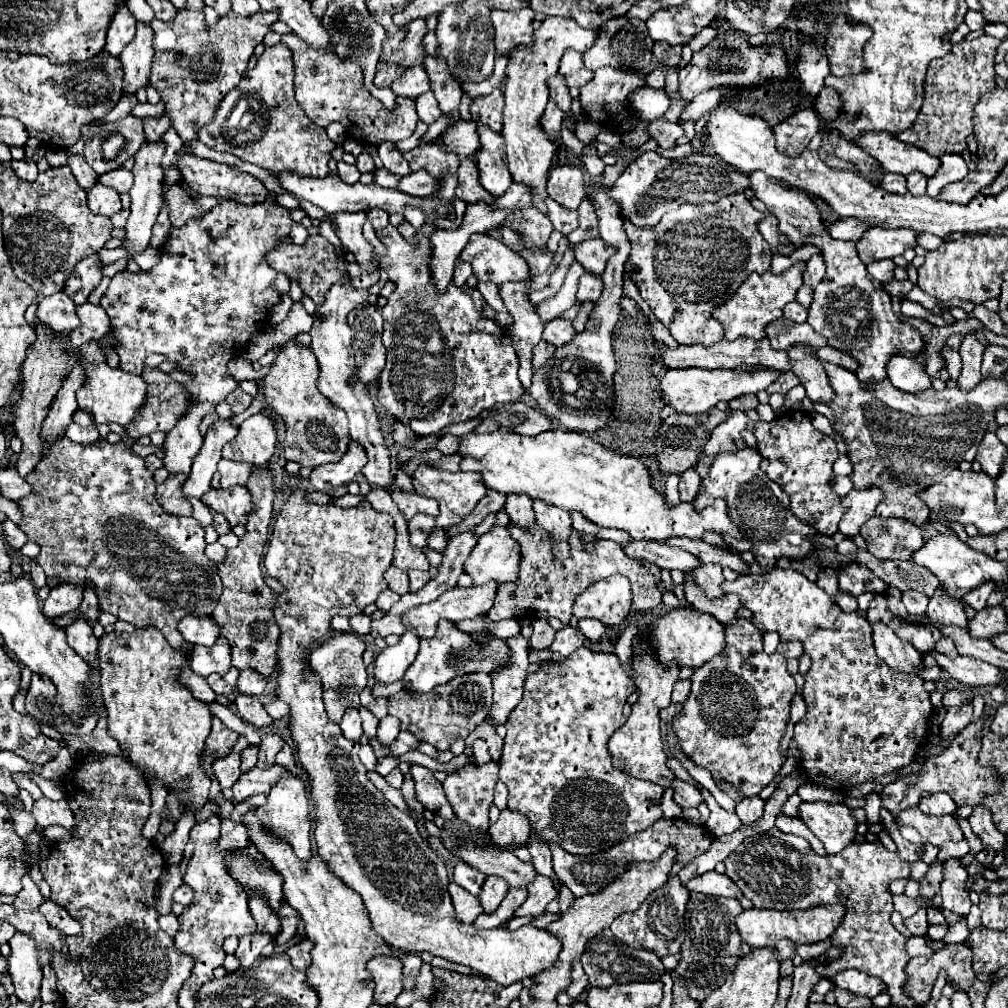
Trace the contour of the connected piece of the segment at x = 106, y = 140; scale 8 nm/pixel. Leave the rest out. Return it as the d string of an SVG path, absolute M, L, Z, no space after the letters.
M128 116L116 122L102 122L94 136L84 146L84 158L90 168L100 176L122 168L138 148L146 142L144 120Z

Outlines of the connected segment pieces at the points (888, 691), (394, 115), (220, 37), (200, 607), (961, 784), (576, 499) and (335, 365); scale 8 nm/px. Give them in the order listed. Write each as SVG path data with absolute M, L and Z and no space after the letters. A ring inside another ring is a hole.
M840 614L832 628L818 630L804 642L804 652L812 658L812 668L804 676L806 682L802 690L808 712L794 726L794 742L802 754L802 770L814 784L848 790L856 784L872 782L876 776L894 774L918 756L922 742L928 738L934 714L930 694L924 690L920 676L898 674L886 668L886 662L874 652L872 626L862 614Z
M294 32L284 34L282 42L292 50L292 58L294 58L296 100L314 124L326 128L330 122L336 120L344 126L346 136L362 144L376 144L376 146L386 140L398 142L414 134L418 124L418 114L416 114L416 102L412 98L398 96L394 108L388 112L384 104L378 98L374 98L364 86L364 76L356 62L338 60L338 56L334 56L326 48L314 50Z
M178 10L172 22L150 22L154 28L156 52L152 60L150 86L156 88L160 98L166 102L170 124L176 128L184 142L196 138L198 128L214 118L216 106L232 88L238 86L256 44L262 42L270 30L270 24L276 20L278 16L274 16L274 12L258 12L248 18L228 12L228 16L220 18L218 24L208 26L204 12ZM168 28L174 32L174 36L168 36Z
M66 436L58 442L58 448L26 476L28 484L32 484L32 494L18 502L24 512L20 528L28 534L28 540L40 546L36 564L60 584L72 582L86 588L92 582L102 612L110 612L138 628L152 626L164 634L172 648L188 650L186 640L176 630L178 620L182 616L210 616L222 594L218 566L210 560L206 562L204 530L192 516L182 518L164 512L154 496L154 474L128 444L110 444L100 438L90 446L80 446Z
M982 718L978 722L968 724L956 736L956 740L952 742L952 746L946 748L940 756L928 758L928 762L920 768L920 772L910 774L910 776L906 776L902 780L890 782L882 790L882 794L880 794L882 807L887 809L893 816L896 816L898 812L902 812L902 810L910 806L917 805L924 791L930 794L938 792L948 793L954 798L954 802L958 806L976 806L980 802L982 794L986 794L986 796L994 794L998 790L998 782L996 782L994 770L988 770L988 768L982 768L982 766L976 764L976 756L980 752L982 726L984 726Z
M494 430L490 434L470 432L462 436L458 454L462 456L460 470L462 472L476 472L482 476L482 482L486 488L492 488L502 494L526 494L532 500L542 500L546 504L558 506L568 512L580 512L584 518L592 520L600 528L620 528L628 530L634 540L666 540L672 536L688 536L688 538L700 538L706 530L724 532L734 538L744 538L734 522L730 522L726 512L726 502L716 500L712 506L704 510L694 510L690 502L680 502L676 510L668 510L664 496L660 496L652 484L648 468L630 456L620 456L612 452L610 448L604 448L602 444L594 442L588 434L580 432L564 432L564 430L546 430L538 436L520 436L514 432L500 432Z
M350 280L342 282L342 284L334 284L330 286L330 290L326 292L326 300L322 306L316 308L314 312L314 328L310 330L312 336L312 352L318 358L318 366L320 366L320 378L318 378L318 390L330 398L330 402L338 408L342 408L350 420L350 436L352 440L360 442L366 448L368 454L368 464L362 468L362 474L366 476L366 480L372 486L382 486L382 488L390 488L392 486L392 466L390 466L390 450L386 448L384 436L380 432L380 420L374 408L374 402L370 398L370 390L368 388L348 388L348 378L356 372L356 362L354 362L354 352L352 352L352 336L350 336L350 326L346 322L346 316L350 310L360 308L364 304L368 304L370 292L366 290L356 290L354 286L350 286Z

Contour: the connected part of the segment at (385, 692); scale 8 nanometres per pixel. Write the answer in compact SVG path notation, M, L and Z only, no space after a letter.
M398 680L398 682L394 682L394 684L374 684L372 686L372 694L374 696L382 696L382 698L390 698L394 692L398 692L398 690L402 690L404 686L402 686L402 680Z

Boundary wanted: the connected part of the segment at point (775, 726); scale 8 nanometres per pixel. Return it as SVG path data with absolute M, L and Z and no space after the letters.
M738 618L726 626L726 648L722 656L696 668L692 674L692 692L684 702L682 712L672 720L672 728L680 738L682 752L700 768L706 768L712 778L724 778L732 782L746 796L760 794L768 786L774 774L782 768L784 756L780 754L780 736L790 720L790 700L796 694L796 682L786 670L786 658L780 654L766 654L762 650L762 636L758 628Z

